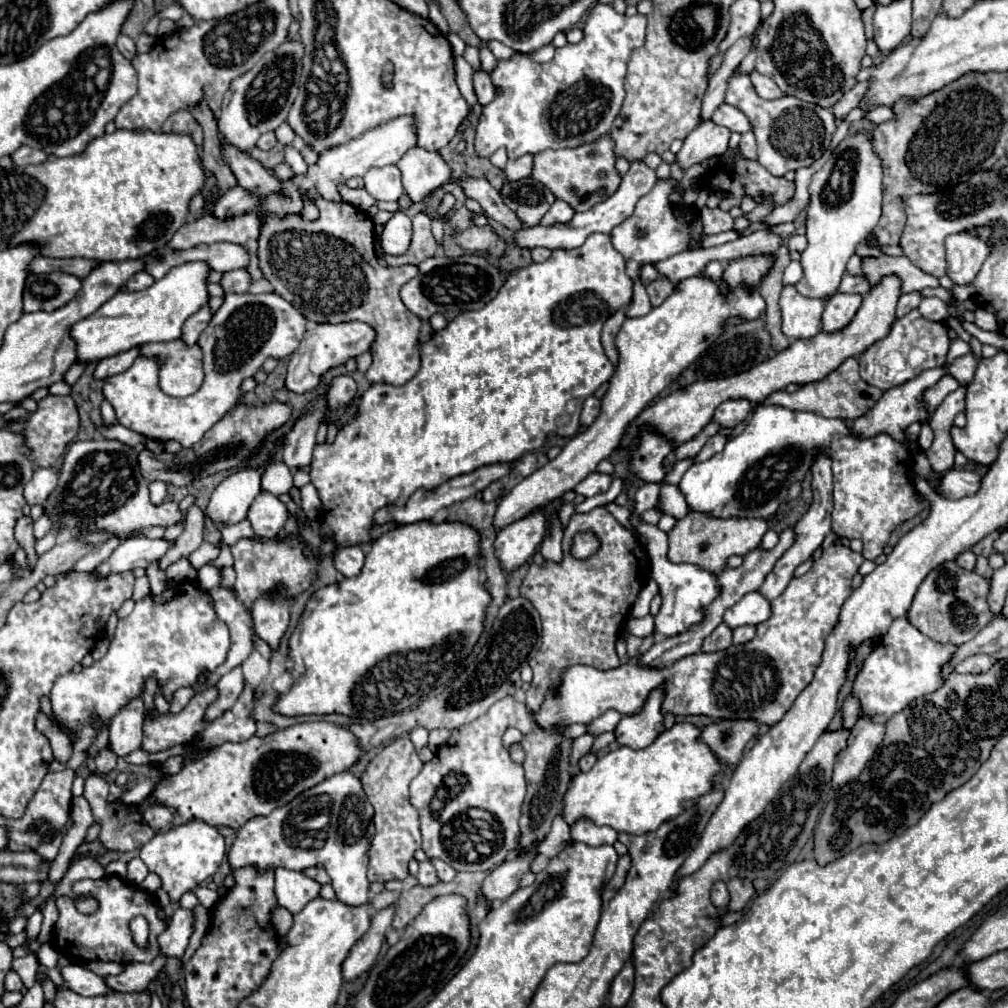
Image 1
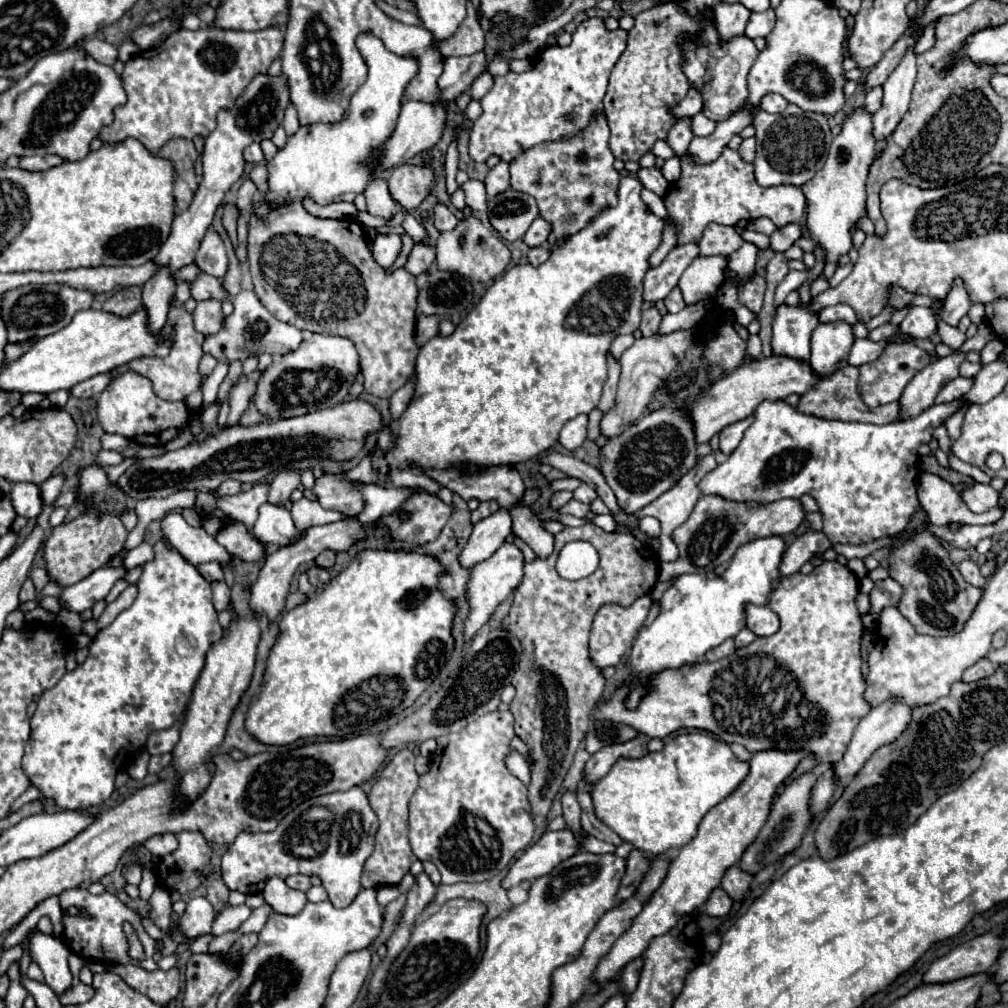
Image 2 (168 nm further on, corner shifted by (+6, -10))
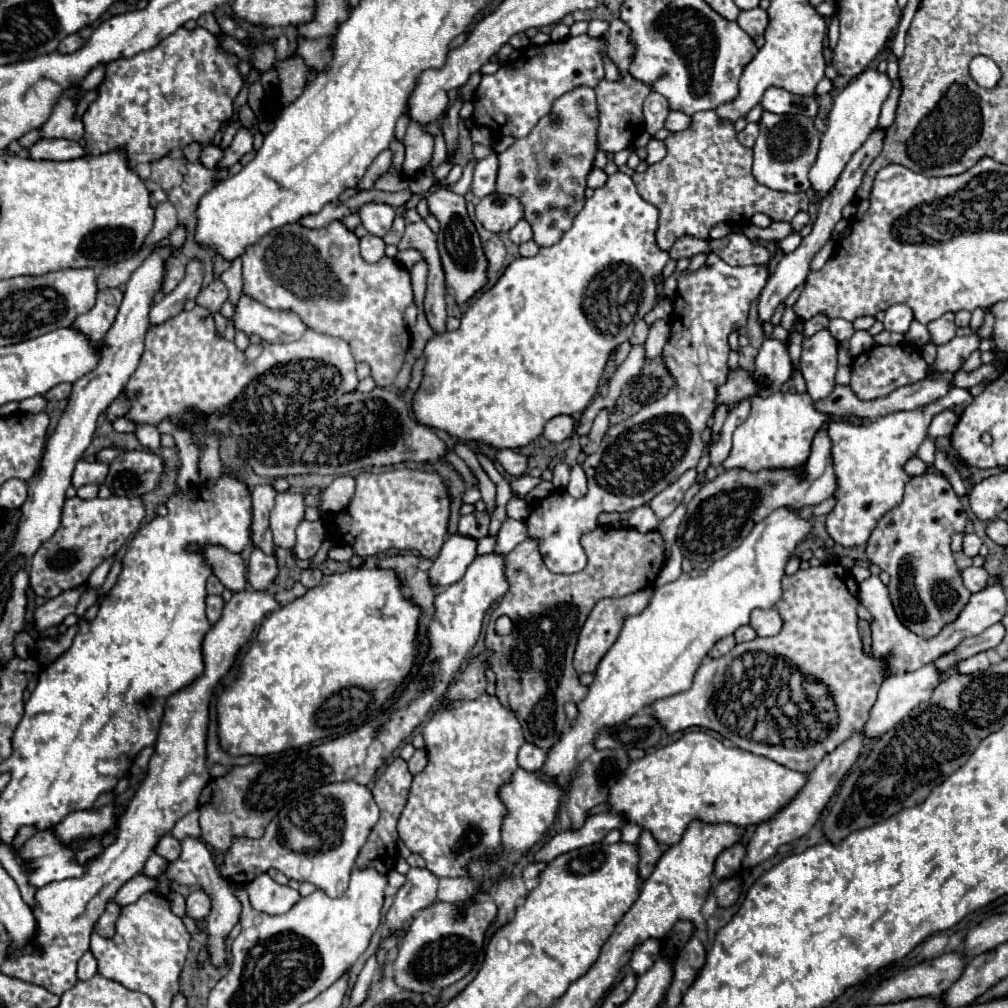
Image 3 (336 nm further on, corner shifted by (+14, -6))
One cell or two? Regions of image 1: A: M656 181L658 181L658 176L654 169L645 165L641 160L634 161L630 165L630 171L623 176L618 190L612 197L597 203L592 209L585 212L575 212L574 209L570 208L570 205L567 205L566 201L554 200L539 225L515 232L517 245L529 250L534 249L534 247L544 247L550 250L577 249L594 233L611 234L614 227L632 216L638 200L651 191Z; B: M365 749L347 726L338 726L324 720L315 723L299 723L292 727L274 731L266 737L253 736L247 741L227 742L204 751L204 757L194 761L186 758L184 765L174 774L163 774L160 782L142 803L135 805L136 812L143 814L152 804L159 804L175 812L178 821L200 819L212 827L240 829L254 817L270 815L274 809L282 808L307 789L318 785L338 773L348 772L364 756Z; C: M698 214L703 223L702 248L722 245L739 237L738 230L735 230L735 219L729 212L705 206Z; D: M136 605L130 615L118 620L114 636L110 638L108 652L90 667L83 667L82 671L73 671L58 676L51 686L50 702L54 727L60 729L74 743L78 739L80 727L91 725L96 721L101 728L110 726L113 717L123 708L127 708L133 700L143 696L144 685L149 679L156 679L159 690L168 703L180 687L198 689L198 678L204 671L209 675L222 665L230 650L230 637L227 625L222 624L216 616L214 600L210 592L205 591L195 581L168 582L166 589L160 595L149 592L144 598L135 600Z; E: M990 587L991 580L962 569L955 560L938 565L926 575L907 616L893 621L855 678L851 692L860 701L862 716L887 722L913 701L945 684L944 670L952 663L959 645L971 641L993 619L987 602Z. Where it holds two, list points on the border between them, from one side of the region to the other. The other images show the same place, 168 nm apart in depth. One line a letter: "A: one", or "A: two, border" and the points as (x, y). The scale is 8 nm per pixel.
A: two, border (575, 212), (565, 222), (539, 225)
B: one
C: two, border (734, 230), (718, 232), (703, 235)
D: one
E: two, border (907, 615), (907, 618), (919, 630), (931, 638), (944, 643), (955, 643), (958, 646)

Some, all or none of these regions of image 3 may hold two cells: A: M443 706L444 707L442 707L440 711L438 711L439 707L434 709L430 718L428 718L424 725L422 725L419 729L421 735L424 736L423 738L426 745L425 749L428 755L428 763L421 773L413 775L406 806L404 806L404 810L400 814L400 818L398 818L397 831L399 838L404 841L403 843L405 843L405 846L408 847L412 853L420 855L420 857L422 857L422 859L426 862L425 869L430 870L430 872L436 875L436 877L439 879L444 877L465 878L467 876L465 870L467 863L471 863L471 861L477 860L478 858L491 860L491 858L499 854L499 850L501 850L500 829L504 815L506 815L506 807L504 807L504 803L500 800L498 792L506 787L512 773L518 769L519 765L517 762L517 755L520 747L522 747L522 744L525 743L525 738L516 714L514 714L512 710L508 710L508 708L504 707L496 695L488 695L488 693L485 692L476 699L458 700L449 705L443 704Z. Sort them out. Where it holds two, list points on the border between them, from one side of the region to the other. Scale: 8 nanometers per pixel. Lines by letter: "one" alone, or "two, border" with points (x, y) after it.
A: one

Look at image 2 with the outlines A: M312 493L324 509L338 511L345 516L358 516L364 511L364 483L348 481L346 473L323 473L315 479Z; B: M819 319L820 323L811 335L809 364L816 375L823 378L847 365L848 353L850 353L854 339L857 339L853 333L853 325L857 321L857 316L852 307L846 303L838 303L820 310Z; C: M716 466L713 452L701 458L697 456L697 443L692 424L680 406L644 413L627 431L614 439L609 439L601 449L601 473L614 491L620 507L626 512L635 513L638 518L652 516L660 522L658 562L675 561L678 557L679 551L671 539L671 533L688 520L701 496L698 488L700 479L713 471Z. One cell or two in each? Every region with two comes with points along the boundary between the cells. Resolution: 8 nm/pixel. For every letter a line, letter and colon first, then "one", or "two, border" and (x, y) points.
A: one
B: two, border (820, 322), (842, 319), (849, 322), (852, 326)
C: two, border (699, 458), (698, 462), (677, 483), (658, 498), (640, 508), (636, 513)

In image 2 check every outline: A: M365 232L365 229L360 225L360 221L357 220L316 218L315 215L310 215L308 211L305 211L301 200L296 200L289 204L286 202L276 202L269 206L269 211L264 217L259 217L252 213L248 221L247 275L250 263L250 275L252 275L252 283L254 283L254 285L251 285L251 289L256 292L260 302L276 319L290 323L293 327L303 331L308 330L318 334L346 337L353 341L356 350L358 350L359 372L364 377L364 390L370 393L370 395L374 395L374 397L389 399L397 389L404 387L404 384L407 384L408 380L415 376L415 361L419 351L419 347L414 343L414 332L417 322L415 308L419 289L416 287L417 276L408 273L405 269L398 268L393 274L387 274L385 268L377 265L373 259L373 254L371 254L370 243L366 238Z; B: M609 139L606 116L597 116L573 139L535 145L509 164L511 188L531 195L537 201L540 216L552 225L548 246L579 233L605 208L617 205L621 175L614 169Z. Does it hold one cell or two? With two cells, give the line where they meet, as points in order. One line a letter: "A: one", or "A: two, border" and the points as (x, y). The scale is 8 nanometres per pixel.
A: one
B: one

